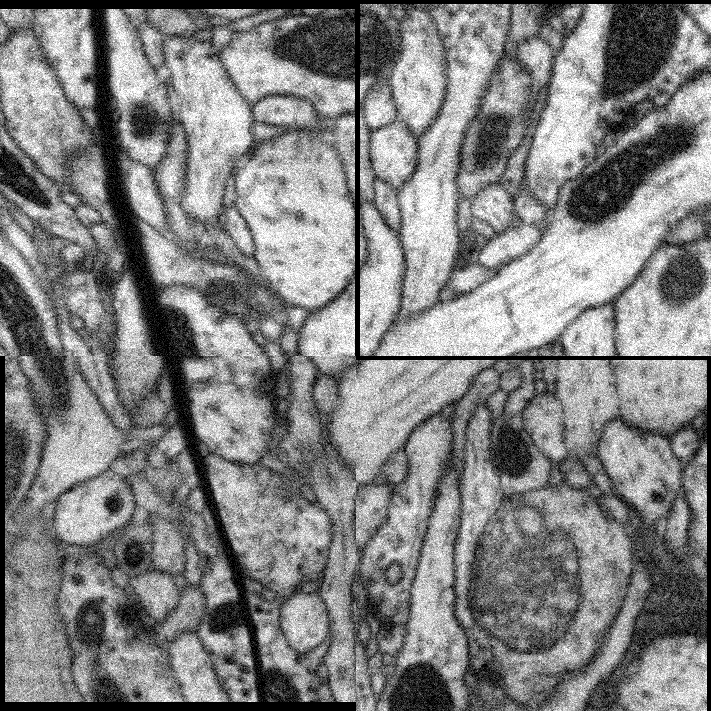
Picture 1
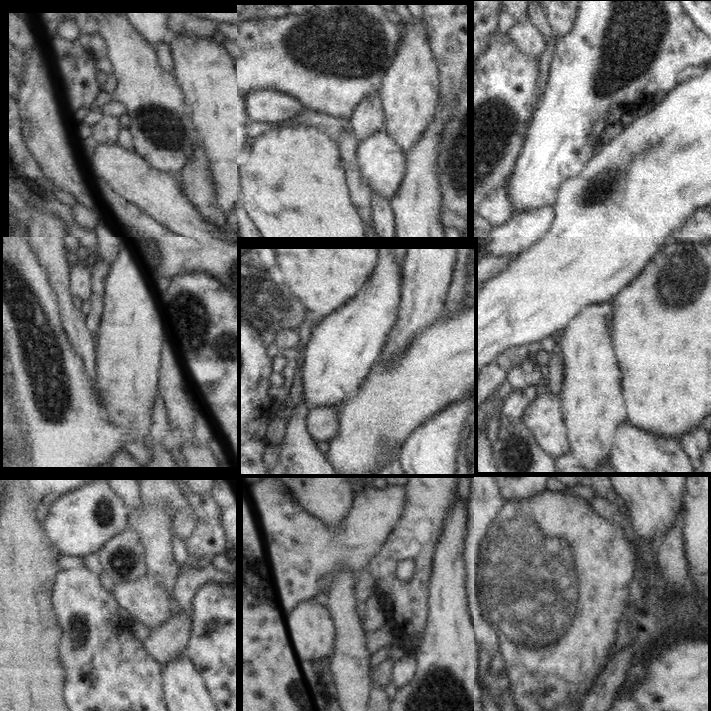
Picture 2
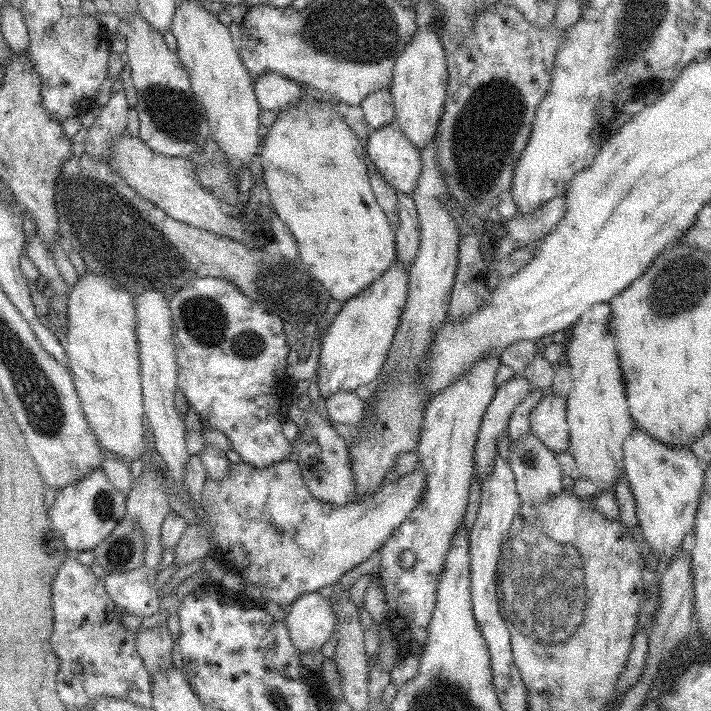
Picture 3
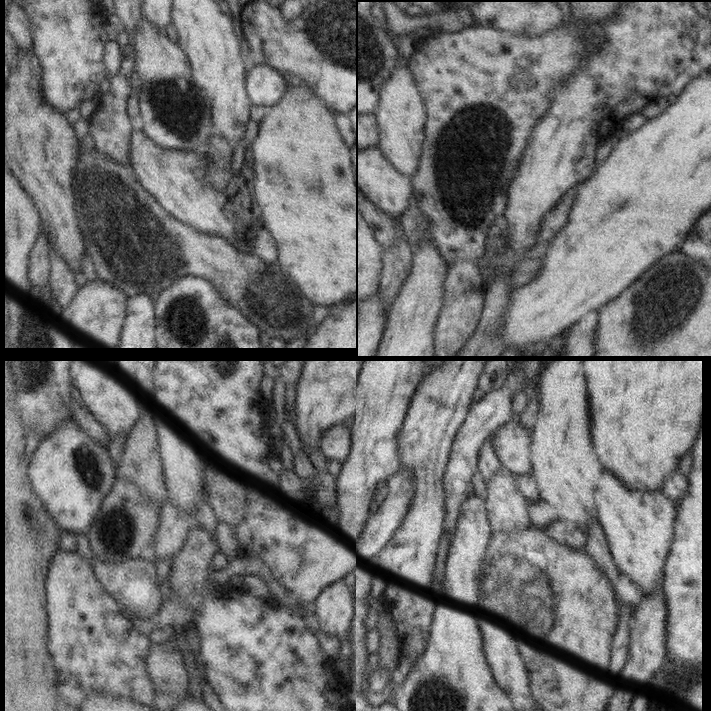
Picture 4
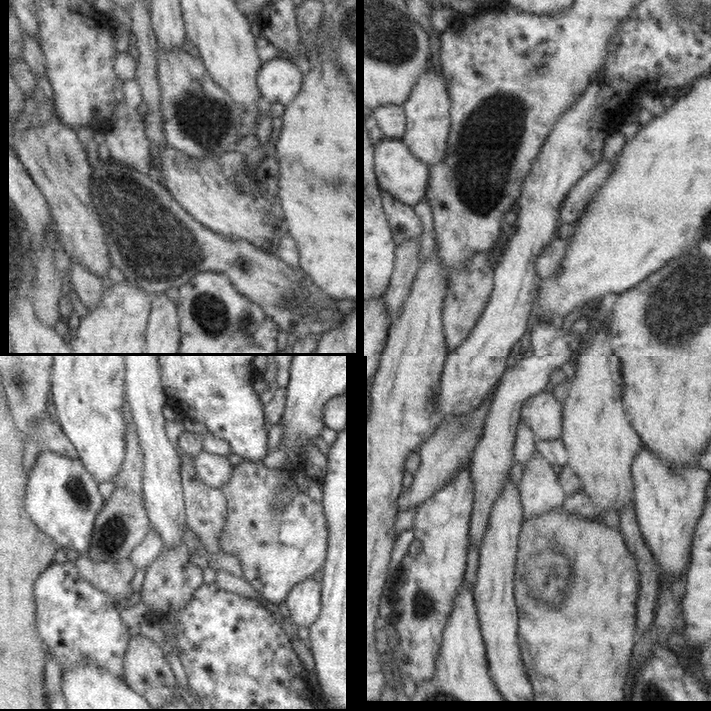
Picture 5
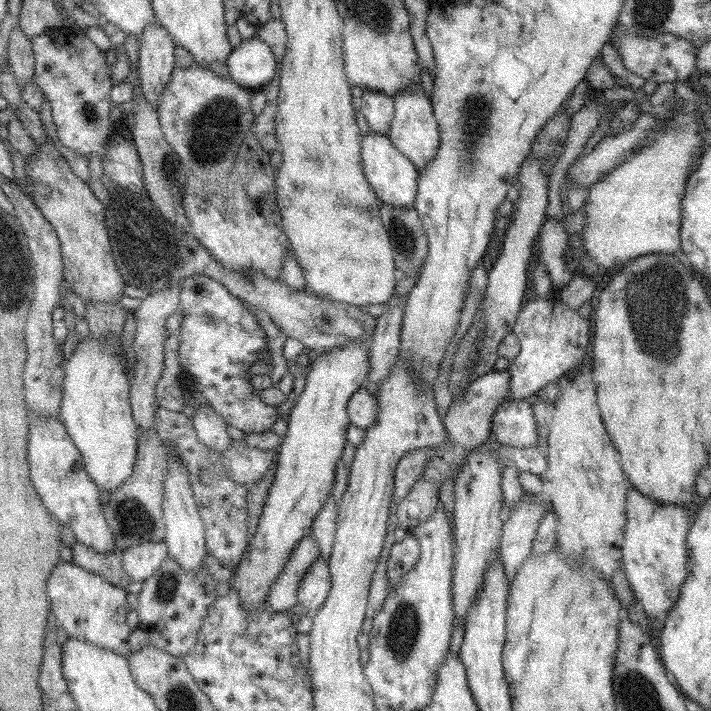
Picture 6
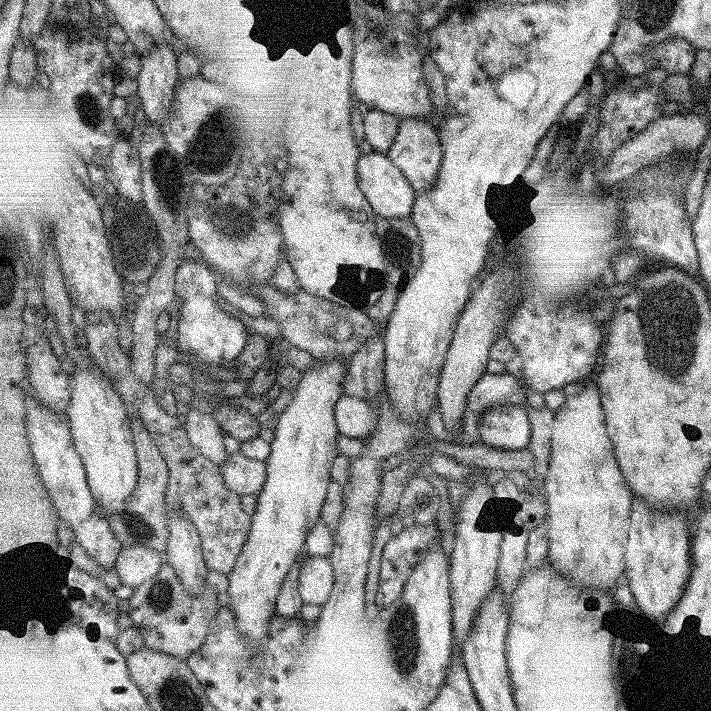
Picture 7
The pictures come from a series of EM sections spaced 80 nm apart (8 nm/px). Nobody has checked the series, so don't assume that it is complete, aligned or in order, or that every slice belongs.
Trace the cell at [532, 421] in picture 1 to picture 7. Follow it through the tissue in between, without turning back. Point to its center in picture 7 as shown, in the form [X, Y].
[505, 427]

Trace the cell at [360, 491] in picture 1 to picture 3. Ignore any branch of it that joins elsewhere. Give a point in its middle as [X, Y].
[266, 522]

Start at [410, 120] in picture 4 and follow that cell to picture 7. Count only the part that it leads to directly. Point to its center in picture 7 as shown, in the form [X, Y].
[416, 151]

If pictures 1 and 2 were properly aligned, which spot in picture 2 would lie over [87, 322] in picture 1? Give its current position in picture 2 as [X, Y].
[84, 304]

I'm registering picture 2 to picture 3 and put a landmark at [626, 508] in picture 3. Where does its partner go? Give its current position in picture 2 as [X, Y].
[610, 511]

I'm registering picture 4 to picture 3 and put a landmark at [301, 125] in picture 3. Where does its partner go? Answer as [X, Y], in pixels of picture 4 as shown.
[292, 126]

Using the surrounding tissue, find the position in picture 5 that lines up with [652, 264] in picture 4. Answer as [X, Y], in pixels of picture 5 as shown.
[668, 258]

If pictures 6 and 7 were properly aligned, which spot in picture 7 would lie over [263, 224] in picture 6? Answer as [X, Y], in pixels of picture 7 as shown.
[257, 220]

